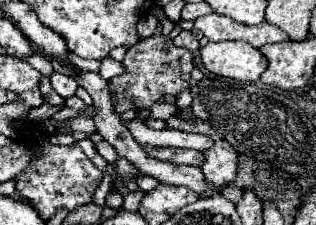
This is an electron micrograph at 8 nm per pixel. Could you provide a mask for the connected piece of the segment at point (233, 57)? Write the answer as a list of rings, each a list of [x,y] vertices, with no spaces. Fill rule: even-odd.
[[[245,41],[207,43],[201,49],[203,65],[221,77],[255,81],[267,69],[265,55]]]

